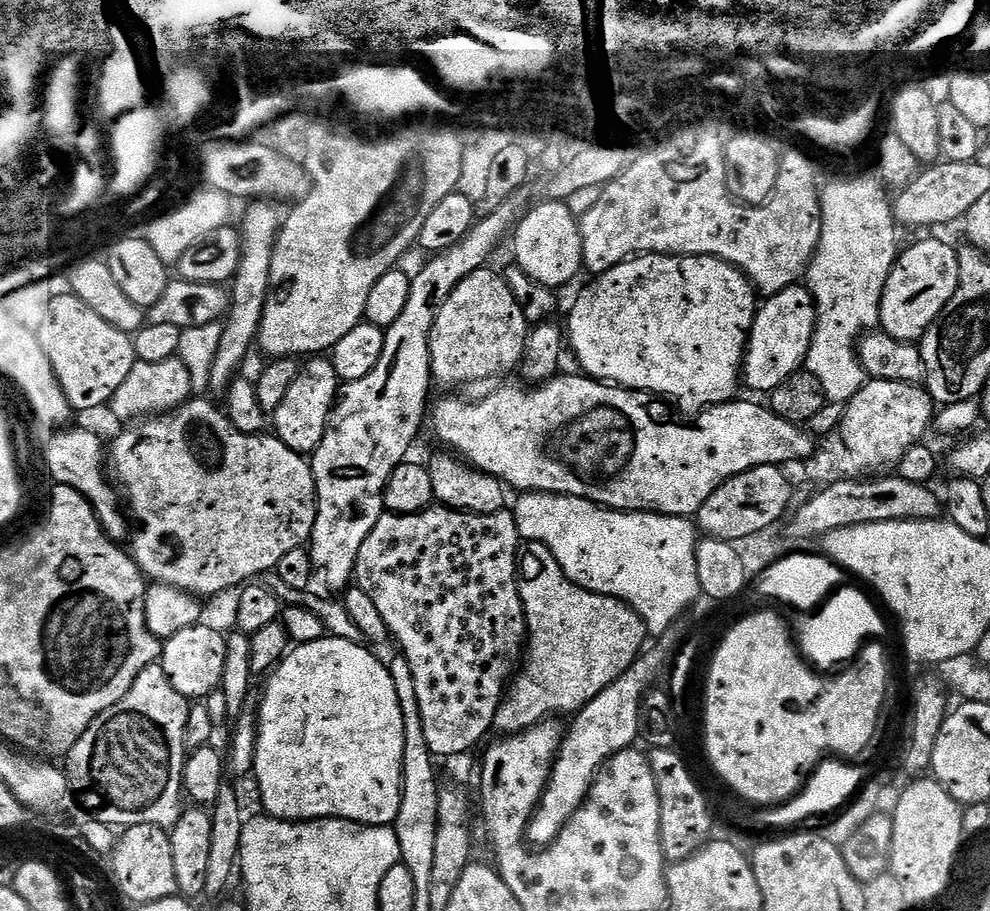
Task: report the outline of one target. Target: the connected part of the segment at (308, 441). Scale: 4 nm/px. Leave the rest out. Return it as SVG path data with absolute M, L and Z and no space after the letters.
M309 359L301 367L294 380L290 382L290 388L286 390L286 398L282 398L278 410L274 413L275 436L283 444L290 446L290 450L301 454L315 452L316 447L322 442L324 431L328 428L328 417L332 415L337 399L338 381L331 359Z

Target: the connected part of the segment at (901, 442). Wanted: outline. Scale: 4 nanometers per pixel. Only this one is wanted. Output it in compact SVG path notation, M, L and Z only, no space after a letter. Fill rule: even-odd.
M869 379L845 405L838 433L858 460L859 467L866 469L867 466L876 472L888 462L897 463L910 446L919 443L925 437L924 432L931 427L935 413L936 403L925 387Z

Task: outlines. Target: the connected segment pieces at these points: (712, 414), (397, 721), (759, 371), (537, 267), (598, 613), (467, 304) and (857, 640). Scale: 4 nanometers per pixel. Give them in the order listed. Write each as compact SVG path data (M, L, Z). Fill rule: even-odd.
M579 374L580 376L564 375L557 375L539 386L529 387L532 388L529 392L524 388L515 388L514 385L508 384L505 388L494 389L489 396L482 397L477 404L459 404L456 400L440 400L436 404L435 401L430 408L430 428L432 424L433 434L448 447L445 449L451 450L457 457L463 458L479 472L490 474L509 489L517 488L517 493L553 492L558 495L581 496L582 499L592 500L603 508L616 509L619 512L648 512L658 515L683 516L685 518L695 517L706 502L706 498L710 498L710 494L714 494L716 487L724 481L758 466L766 466L767 464L788 466L791 460L804 462L818 448L817 441L801 425L783 420L781 416L772 412L771 407L764 405L763 408L760 404L747 404L746 401L740 400L741 398L733 399L726 404L714 404L705 407L700 410L697 416L692 416L689 420L683 420L678 413L672 412L671 406L673 407L673 405L671 403L657 398L653 393L637 392L613 386L608 382L593 380L584 374Z
M329 634L309 644L296 644L280 660L267 677L268 685L259 697L258 727L256 730L256 755L254 779L260 787L260 800L269 817L278 820L351 820L354 824L369 826L392 826L399 810L400 792L403 790L403 733L402 708L398 702L398 693L394 680L388 672L388 664L380 661L371 647L363 643L346 641Z
M793 286L767 297L757 307L742 365L742 384L752 392L771 394L790 374L805 367L816 329L816 300L807 287Z
M545 199L544 204L532 208L519 217L514 228L516 236L516 258L514 264L521 268L534 283L551 290L559 290L568 284L584 268L580 222L567 203Z
M538 541L521 543L516 565L516 585L524 607L526 651L511 681L510 691L496 711L494 728L500 734L524 732L556 714L552 712L579 712L637 660L643 653L640 651L644 648L644 639L650 636L642 618L623 600L594 593L568 580L551 550Z
M485 266L462 278L436 311L436 321L430 334L430 354L432 378L437 385L488 380L491 376L515 373L519 369L530 323L503 275L490 269Z
M846 587L836 588L815 611L805 615L808 617L798 627L798 634L803 636L804 640L808 640L808 644L798 644L801 652L808 648L808 651L802 654L804 659L811 667L824 674L855 660L865 644L873 638L880 638L884 632L884 620L880 617L881 609L876 609L872 605L873 597L867 591L864 593L856 588Z

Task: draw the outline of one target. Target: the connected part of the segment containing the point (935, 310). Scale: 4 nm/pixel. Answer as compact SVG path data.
M920 240L901 251L882 294L879 327L899 340L919 341L958 290L957 249L944 240Z

